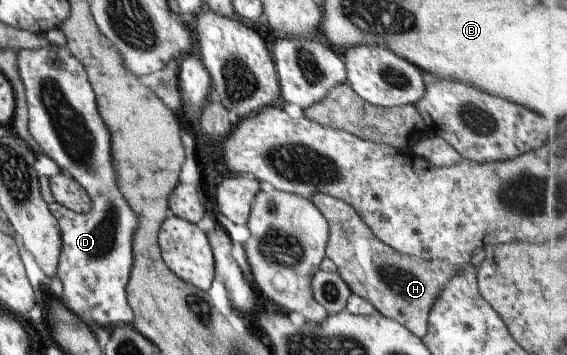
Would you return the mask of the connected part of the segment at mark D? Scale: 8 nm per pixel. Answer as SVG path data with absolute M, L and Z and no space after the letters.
M49 43L44 45L41 49L20 49L16 53L16 57L16 66L18 67L18 72L26 91L26 102L28 105L28 128L31 132L31 135L34 137L35 143L43 147L43 153L45 153L48 157L53 159L55 163L57 163L57 165L60 167L61 173L71 173L74 179L86 189L86 192L92 199L92 208L90 209L90 212L86 214L78 214L77 212L71 211L68 207L61 205L59 202L54 201L52 204L48 204L50 212L58 221L60 227L60 236L62 239L62 250L58 261L57 275L63 284L63 295L61 301L63 301L64 305L81 320L83 320L83 312L87 313L87 315L89 315L89 319L91 319L91 322L87 323L87 325L90 325L93 322L108 330L113 329L116 326L131 325L134 318L134 313L127 299L126 285L129 281L131 266L133 265L132 239L134 236L134 231L137 229L138 221L135 212L129 207L129 204L127 201L125 201L123 194L117 187L116 175L111 157L111 136L107 126L105 125L105 122L103 121L103 118L100 116L96 102L96 95L93 91L93 88L91 87L91 84L89 83L86 69L84 68L84 65L67 49L67 47L56 46Z

